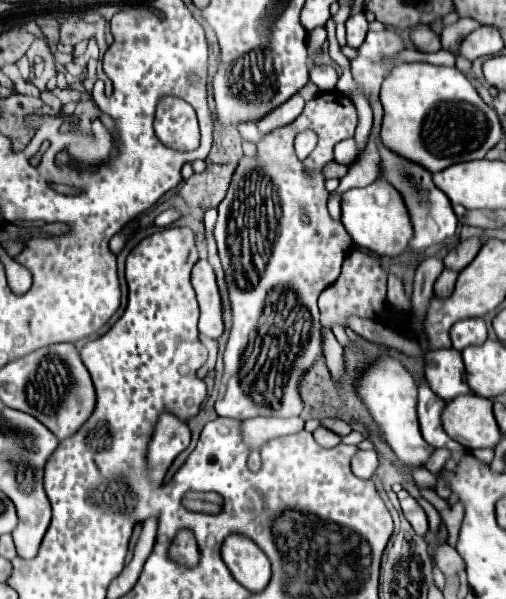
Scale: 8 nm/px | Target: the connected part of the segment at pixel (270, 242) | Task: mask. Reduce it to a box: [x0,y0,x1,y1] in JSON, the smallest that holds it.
[215,92,357,420]

